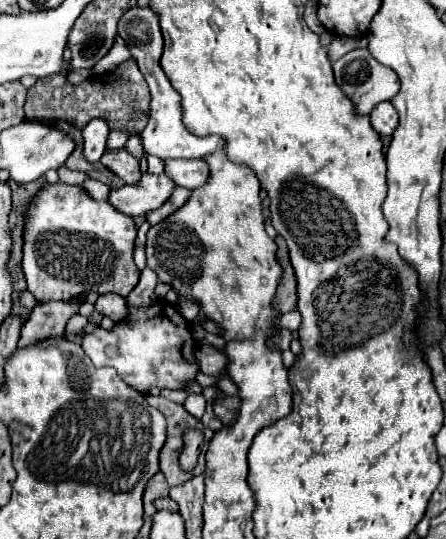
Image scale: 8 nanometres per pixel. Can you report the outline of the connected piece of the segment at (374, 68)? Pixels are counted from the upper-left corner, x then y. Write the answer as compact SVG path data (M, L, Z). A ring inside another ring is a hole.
M351 50L347 56L339 58L333 62L333 72L335 72L335 82L339 84L339 88L347 94L347 98L355 104L355 112L357 114L369 114L379 102L391 100L397 92L399 92L399 78L397 74L379 64L369 50Z

